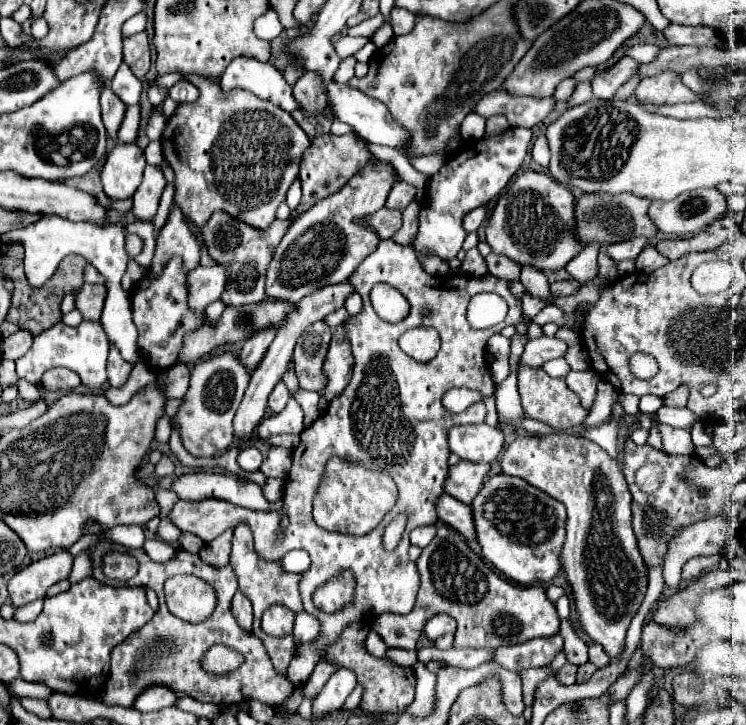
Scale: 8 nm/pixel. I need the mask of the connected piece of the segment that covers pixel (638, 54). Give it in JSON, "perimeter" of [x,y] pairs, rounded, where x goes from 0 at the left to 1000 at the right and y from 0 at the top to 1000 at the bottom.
{"perimeter":[[[853,62],[839,70],[839,76],[855,81],[858,87],[874,87],[882,79],[882,73],[885,73],[882,62]]]}

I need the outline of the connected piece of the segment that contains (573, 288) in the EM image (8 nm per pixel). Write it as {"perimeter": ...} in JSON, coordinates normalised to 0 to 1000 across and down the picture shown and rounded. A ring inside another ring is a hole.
{"perimeter":[[[764,385],[764,388],[745,388],[745,390],[737,393],[737,399],[740,399],[740,404],[745,410],[751,410],[751,407],[767,407],[767,404],[772,404],[777,399],[777,393],[775,393],[775,388]]]}

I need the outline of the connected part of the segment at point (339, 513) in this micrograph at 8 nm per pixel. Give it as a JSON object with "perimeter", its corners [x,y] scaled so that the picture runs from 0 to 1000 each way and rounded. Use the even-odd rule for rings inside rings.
{"perimeter":[[[445,630],[437,644],[437,661],[426,672],[421,688],[421,719],[440,732],[488,738],[515,716],[531,691],[534,672],[517,652],[493,650],[488,644],[477,644],[453,630]]]}

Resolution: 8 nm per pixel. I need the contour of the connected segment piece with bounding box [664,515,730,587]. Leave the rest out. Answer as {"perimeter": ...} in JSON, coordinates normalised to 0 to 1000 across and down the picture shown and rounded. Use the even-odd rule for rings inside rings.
{"perimeter":[[[968,710],[912,727],[895,746],[895,760],[890,768],[893,807],[909,807],[914,782],[922,771],[936,766],[960,766],[976,741],[979,727]]]}

